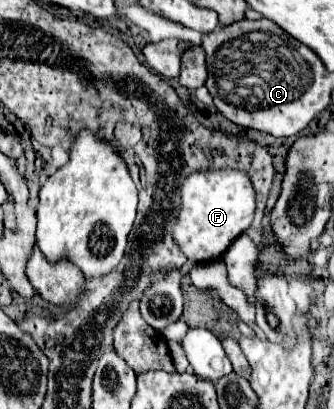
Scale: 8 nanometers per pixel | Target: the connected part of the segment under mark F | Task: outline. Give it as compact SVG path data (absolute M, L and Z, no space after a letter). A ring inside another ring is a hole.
M215 169L195 171L181 187L181 205L175 227L171 231L179 251L197 263L209 263L219 259L229 245L245 233L255 215L255 189L245 171L239 169Z

